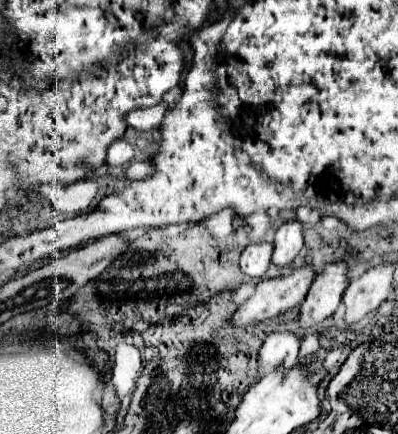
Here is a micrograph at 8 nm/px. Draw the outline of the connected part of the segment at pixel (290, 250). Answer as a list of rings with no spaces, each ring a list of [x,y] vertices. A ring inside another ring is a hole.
[[[289,221],[281,225],[275,233],[275,247],[271,263],[275,267],[287,267],[293,263],[295,255],[303,247],[303,227],[297,221]]]

